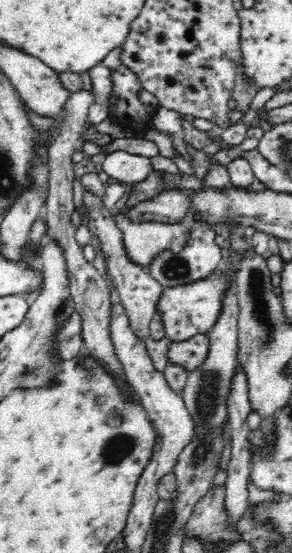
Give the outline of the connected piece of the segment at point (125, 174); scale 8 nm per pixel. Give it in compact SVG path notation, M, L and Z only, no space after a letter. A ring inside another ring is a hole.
M114 151L101 162L102 171L117 182L128 184L143 180L152 170L148 157Z

